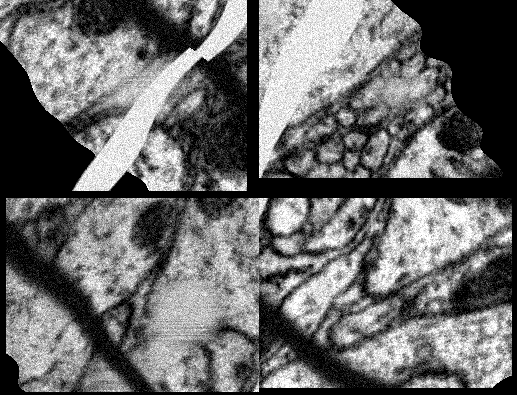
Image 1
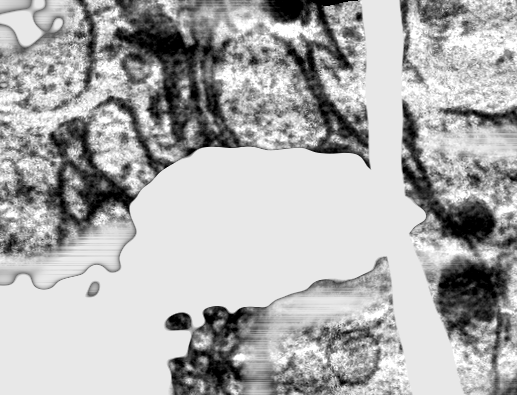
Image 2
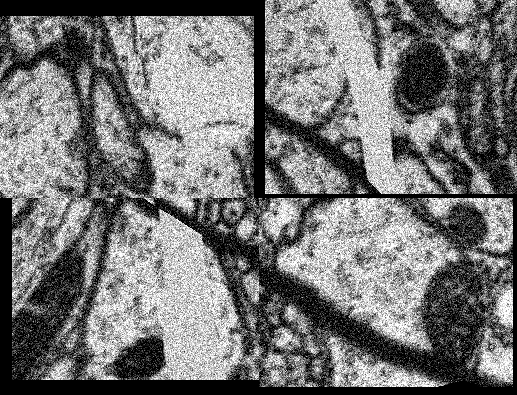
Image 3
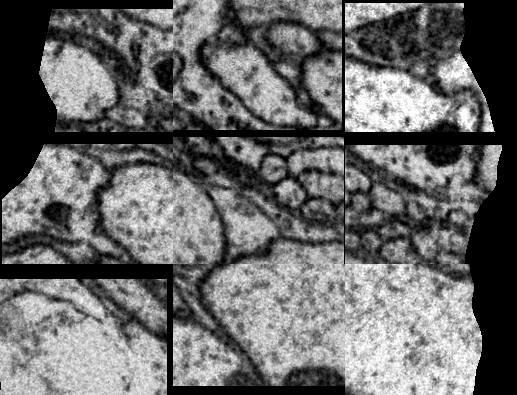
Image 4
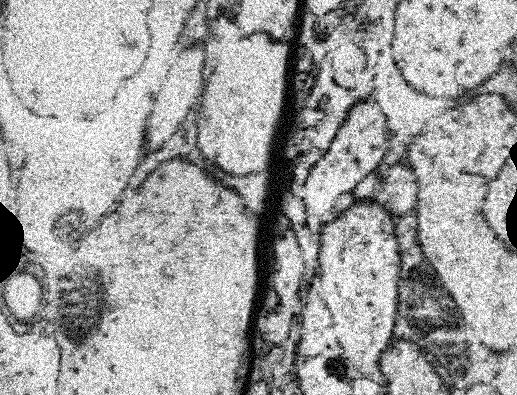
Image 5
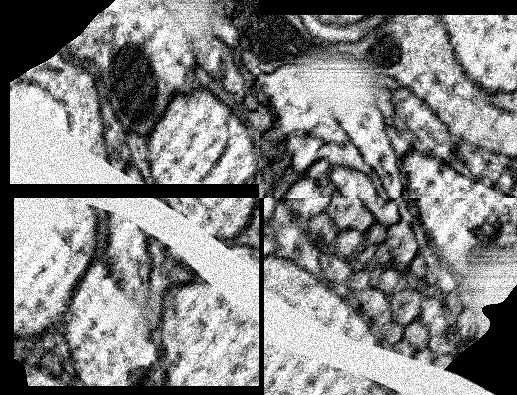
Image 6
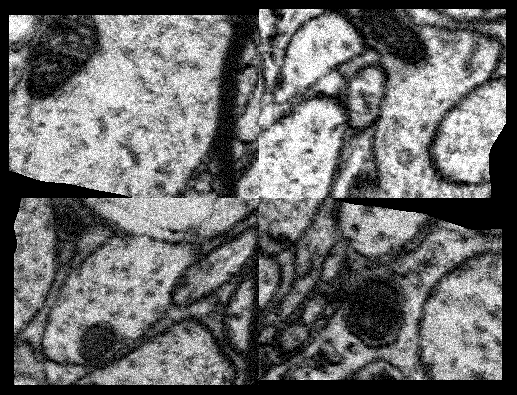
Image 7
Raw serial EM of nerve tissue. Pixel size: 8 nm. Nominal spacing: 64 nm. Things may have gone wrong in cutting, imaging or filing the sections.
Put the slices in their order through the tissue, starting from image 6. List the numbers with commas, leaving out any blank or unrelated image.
6, 1, 7, 3, 4, 5, 2

